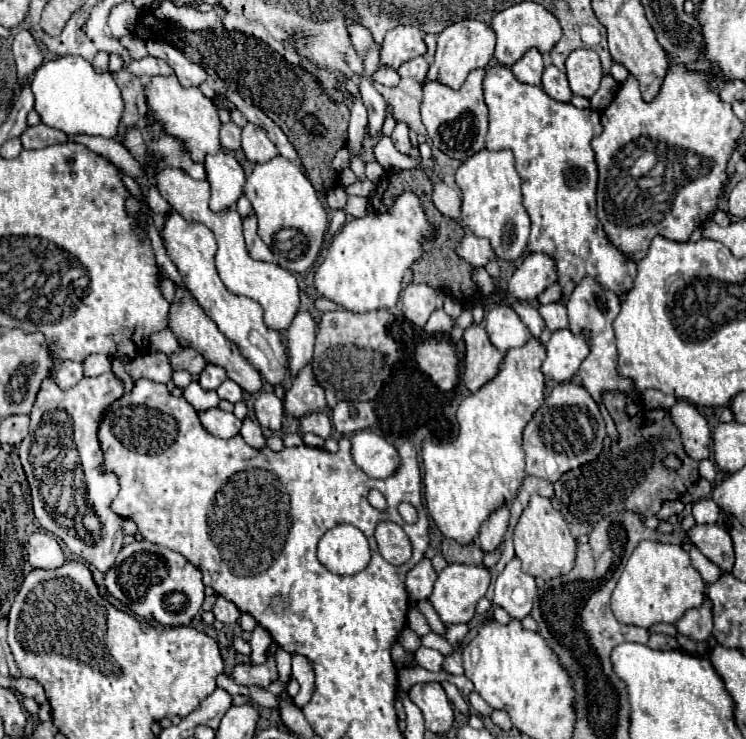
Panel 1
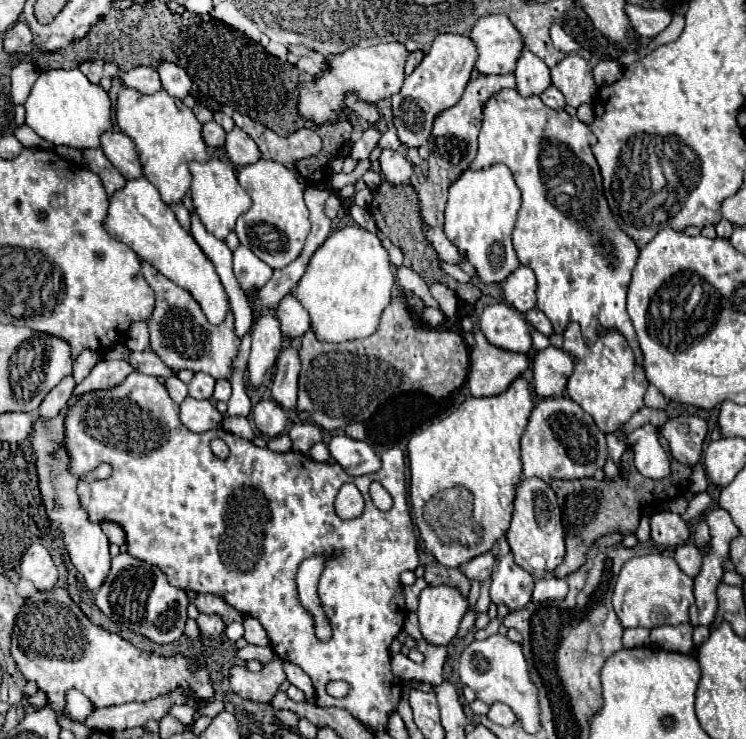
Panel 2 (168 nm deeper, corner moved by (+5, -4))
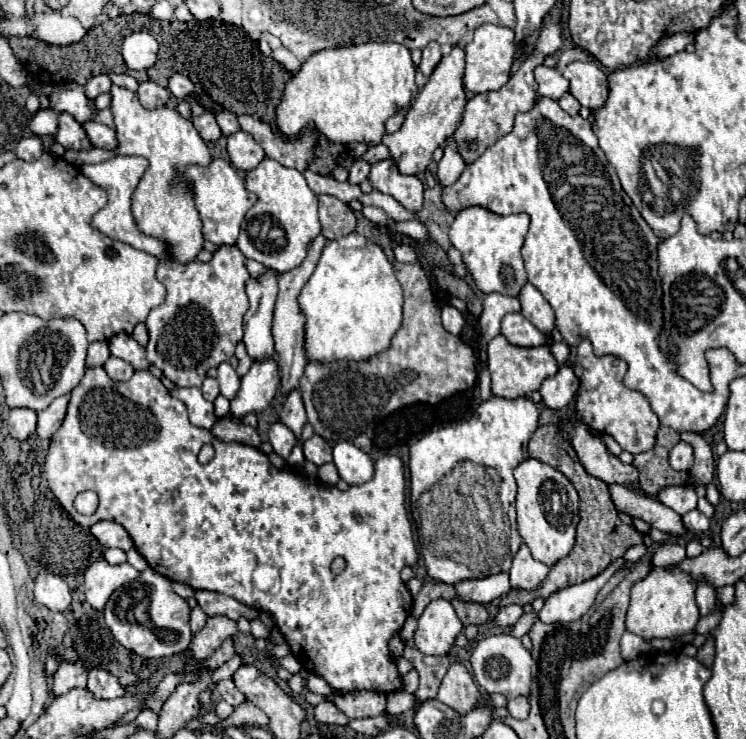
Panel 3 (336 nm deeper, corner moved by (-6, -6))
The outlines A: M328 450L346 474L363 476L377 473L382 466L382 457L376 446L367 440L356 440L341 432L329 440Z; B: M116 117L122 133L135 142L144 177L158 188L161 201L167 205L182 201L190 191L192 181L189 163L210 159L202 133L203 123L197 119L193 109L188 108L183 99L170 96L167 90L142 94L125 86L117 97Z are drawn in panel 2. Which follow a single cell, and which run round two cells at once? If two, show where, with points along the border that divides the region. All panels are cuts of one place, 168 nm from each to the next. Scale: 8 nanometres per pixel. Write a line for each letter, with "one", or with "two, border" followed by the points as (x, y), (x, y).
A: one
B: one

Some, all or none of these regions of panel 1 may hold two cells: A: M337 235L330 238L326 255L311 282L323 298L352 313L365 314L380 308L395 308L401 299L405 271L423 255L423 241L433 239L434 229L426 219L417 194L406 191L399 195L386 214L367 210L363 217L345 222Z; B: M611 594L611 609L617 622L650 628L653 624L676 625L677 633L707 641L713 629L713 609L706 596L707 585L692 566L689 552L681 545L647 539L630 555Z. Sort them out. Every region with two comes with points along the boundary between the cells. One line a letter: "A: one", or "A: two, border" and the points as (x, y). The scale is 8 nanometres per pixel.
A: one
B: two, border (705, 595), (702, 603), (698, 607), (688, 609), (676, 624)

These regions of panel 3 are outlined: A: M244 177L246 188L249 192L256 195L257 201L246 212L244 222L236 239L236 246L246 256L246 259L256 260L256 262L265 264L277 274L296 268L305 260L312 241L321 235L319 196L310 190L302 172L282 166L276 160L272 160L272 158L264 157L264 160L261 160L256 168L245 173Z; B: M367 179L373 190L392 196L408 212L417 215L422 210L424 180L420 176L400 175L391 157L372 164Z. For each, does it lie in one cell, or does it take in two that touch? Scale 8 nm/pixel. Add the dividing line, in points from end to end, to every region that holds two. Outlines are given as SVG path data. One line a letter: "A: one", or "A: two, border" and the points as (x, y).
A: one
B: one

